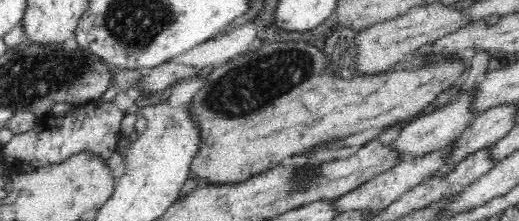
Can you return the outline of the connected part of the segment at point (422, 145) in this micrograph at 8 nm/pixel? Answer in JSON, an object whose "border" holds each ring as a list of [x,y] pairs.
{"border":[[[476,89],[465,91],[461,94],[455,94],[445,106],[436,108],[433,112],[424,116],[418,116],[406,122],[405,126],[400,130],[396,148],[402,150],[402,154],[408,154],[409,157],[424,157],[424,154],[433,152],[434,150],[443,148],[450,144],[456,137],[460,137],[460,133],[476,119],[476,114],[470,110],[470,105],[476,97]]]}

